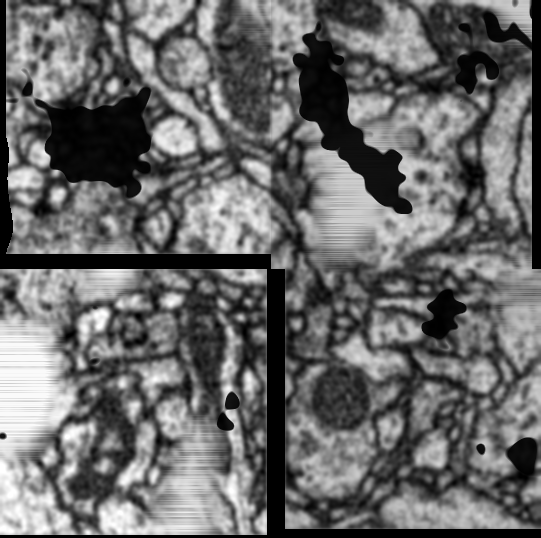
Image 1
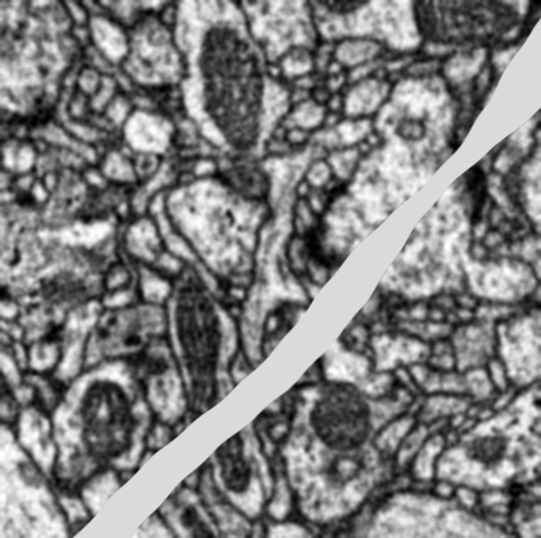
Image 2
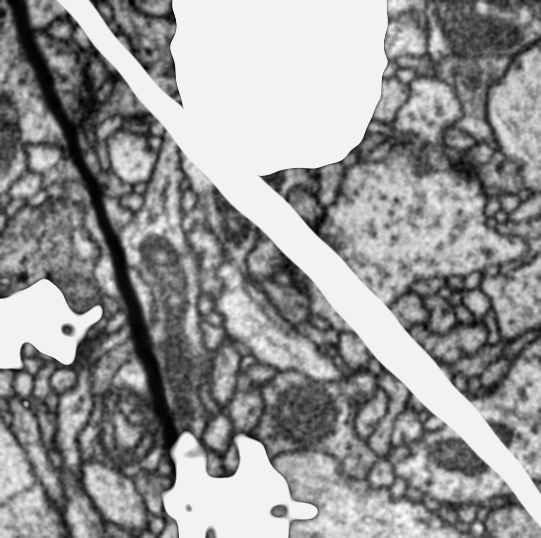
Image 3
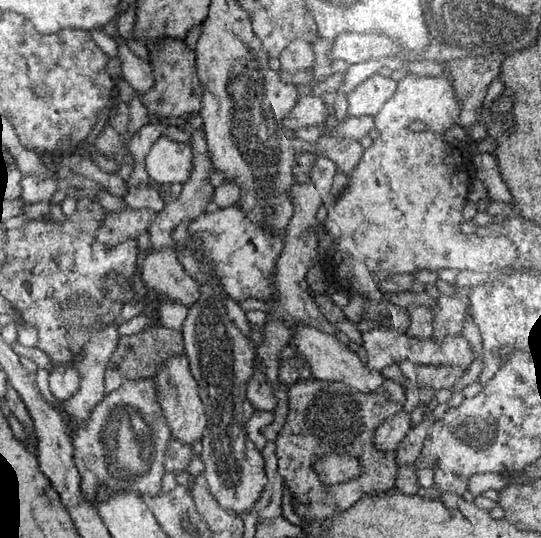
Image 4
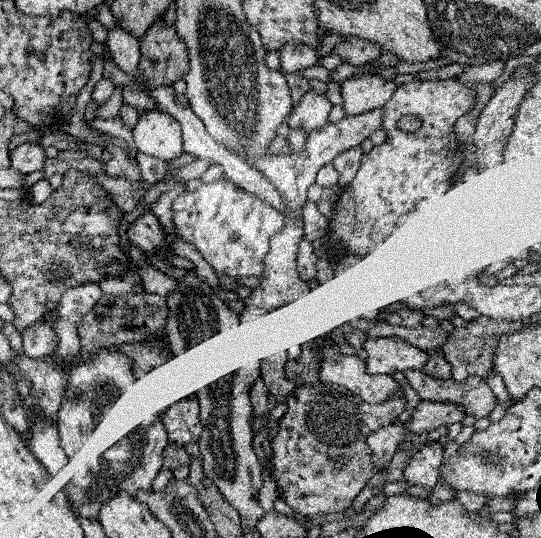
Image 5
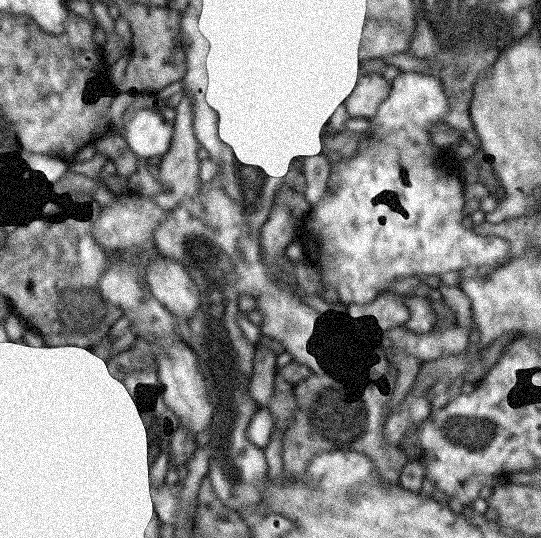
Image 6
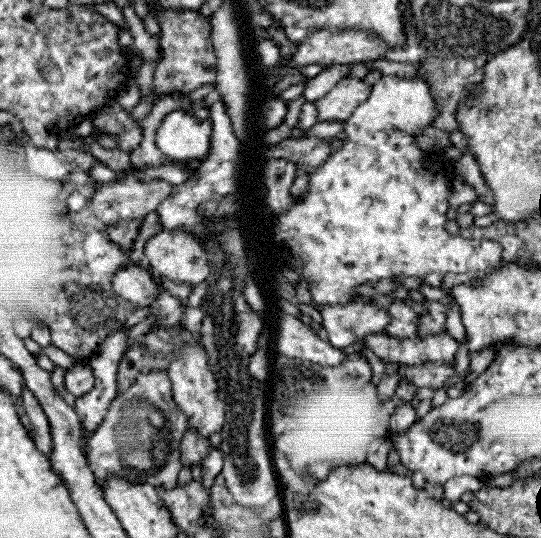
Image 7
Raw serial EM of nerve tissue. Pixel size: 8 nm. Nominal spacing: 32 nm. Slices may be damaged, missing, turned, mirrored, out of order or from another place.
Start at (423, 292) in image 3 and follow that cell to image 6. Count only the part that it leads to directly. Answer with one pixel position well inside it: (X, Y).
(405, 287)

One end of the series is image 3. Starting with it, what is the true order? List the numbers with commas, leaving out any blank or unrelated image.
3, 6, 7, 4, 2, 5, 1

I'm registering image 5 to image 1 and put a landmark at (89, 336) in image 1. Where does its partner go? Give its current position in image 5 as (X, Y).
(75, 312)

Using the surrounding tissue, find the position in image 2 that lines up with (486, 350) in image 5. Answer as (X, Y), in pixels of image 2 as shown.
(489, 343)

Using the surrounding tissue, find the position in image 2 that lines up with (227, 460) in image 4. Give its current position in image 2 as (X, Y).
(233, 459)

